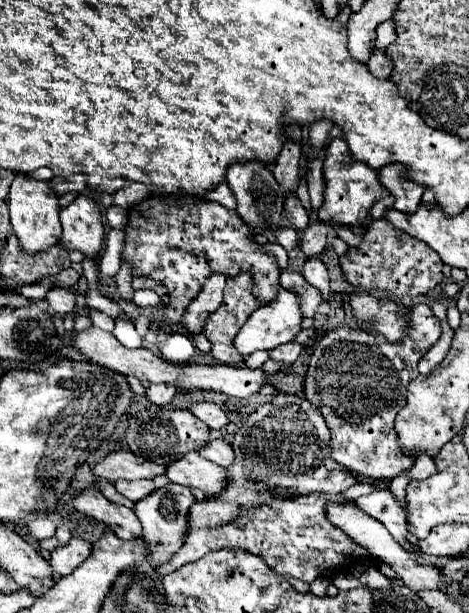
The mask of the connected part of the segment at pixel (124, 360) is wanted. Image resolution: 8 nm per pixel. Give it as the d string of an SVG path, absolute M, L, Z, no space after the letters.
M90 327L82 333L76 333L72 337L72 345L84 353L86 357L90 357L92 361L106 365L108 369L122 373L122 375L134 375L140 381L150 381L150 383L170 383L178 389L178 393L194 393L194 391L214 391L214 393L222 393L222 395L230 395L230 397L238 397L238 399L248 399L250 395L258 393L260 387L264 383L272 383L274 389L284 391L284 393L294 393L294 395L302 395L304 391L304 377L294 373L294 371L276 371L276 373L266 373L262 369L252 369L252 367L232 367L232 365L222 365L222 363L214 363L214 365L202 365L202 363L186 363L186 365L176 365L176 363L168 363L162 357L150 353L148 349L128 349L122 347L118 343L118 339L108 333L102 331L98 327Z

